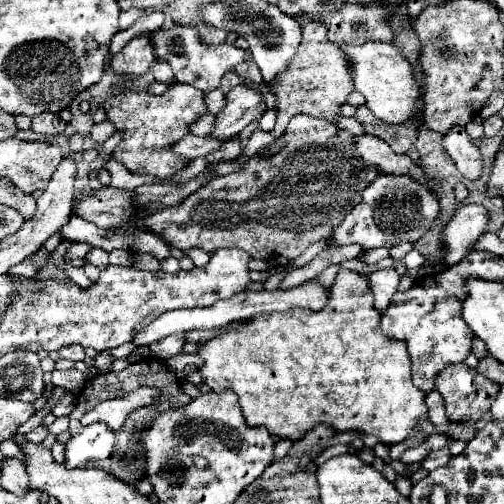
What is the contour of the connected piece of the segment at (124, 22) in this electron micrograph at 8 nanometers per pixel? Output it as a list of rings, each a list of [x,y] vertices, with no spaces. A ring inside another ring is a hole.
[[[130,8],[127,11],[121,11],[119,16],[119,27],[121,30],[132,26],[143,15],[143,11]]]

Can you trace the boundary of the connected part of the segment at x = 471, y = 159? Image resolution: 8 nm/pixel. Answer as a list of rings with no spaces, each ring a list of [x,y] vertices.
[[[463,128],[449,130],[449,134],[443,136],[443,146],[467,180],[475,182],[481,176],[483,172],[481,152],[477,146],[473,146],[471,138]]]

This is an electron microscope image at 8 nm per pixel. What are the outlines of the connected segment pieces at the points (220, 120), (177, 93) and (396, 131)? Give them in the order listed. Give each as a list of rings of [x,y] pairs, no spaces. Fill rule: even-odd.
[[[243,84],[235,86],[227,94],[227,104],[217,114],[213,136],[217,138],[231,138],[237,136],[247,124],[259,120],[267,112],[263,96]]]
[[[171,84],[161,96],[147,92],[125,92],[103,102],[107,120],[123,132],[121,142],[113,150],[113,160],[121,162],[133,174],[151,174],[157,180],[167,180],[177,172],[185,170],[189,158],[179,158],[171,146],[185,138],[189,126],[207,114],[203,92],[187,84]]]
[[[359,106],[357,108],[357,116],[355,116],[367,130],[367,134],[373,134],[381,140],[385,140],[397,154],[407,154],[415,142],[417,142],[417,136],[419,136],[419,130],[413,122],[405,122],[405,124],[385,124],[383,120],[379,118],[373,118],[373,114]]]

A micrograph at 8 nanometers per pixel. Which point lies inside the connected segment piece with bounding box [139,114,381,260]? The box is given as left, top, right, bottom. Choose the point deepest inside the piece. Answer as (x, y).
(279, 204)

